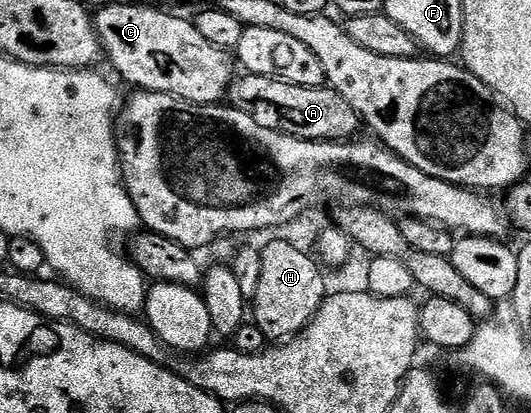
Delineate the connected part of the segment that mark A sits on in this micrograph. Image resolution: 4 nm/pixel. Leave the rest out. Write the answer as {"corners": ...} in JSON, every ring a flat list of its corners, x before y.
{"corners":[[240,74,231,84,230,106,241,113,249,113,257,125,280,131,298,139,322,139,324,141,351,141,360,134,361,120,358,113,336,91,324,85,302,87,264,75]]}

